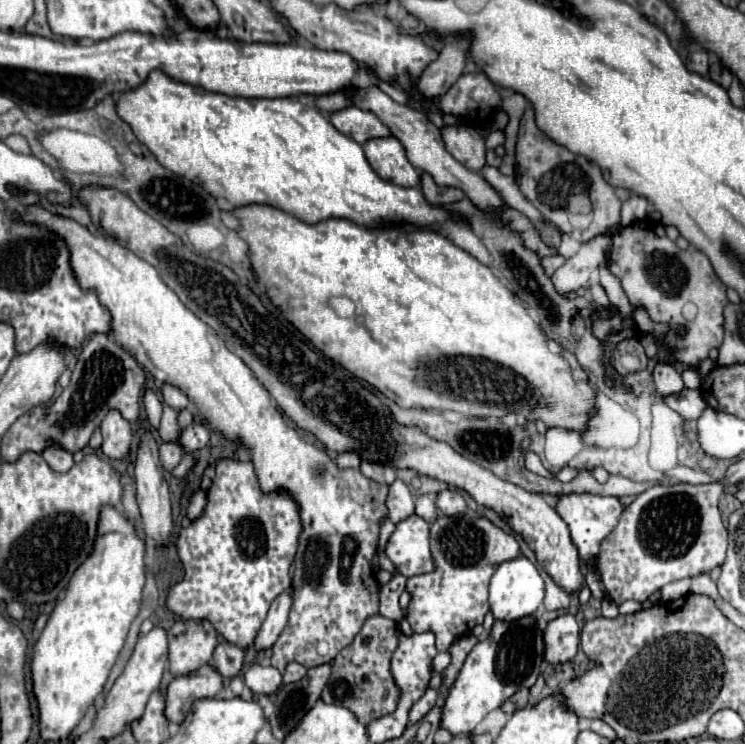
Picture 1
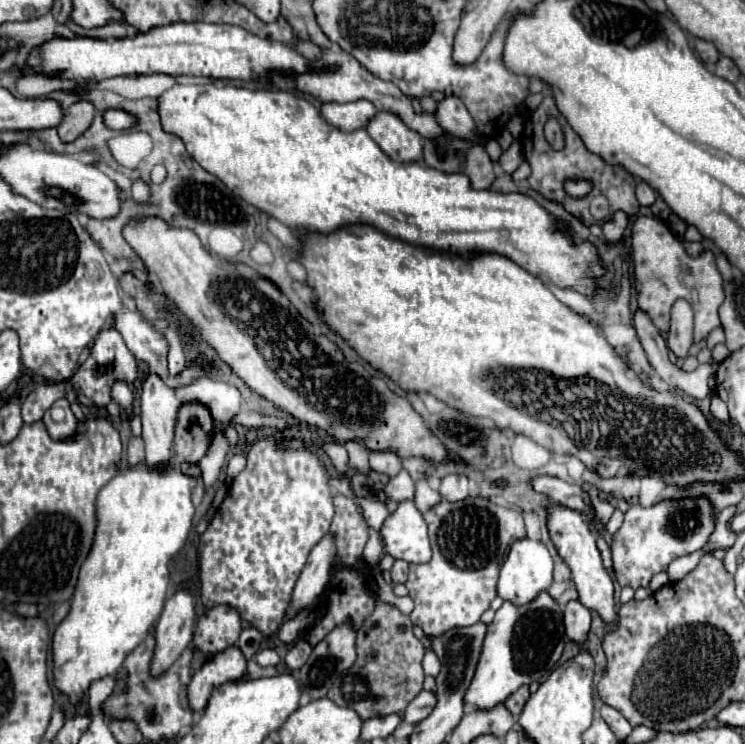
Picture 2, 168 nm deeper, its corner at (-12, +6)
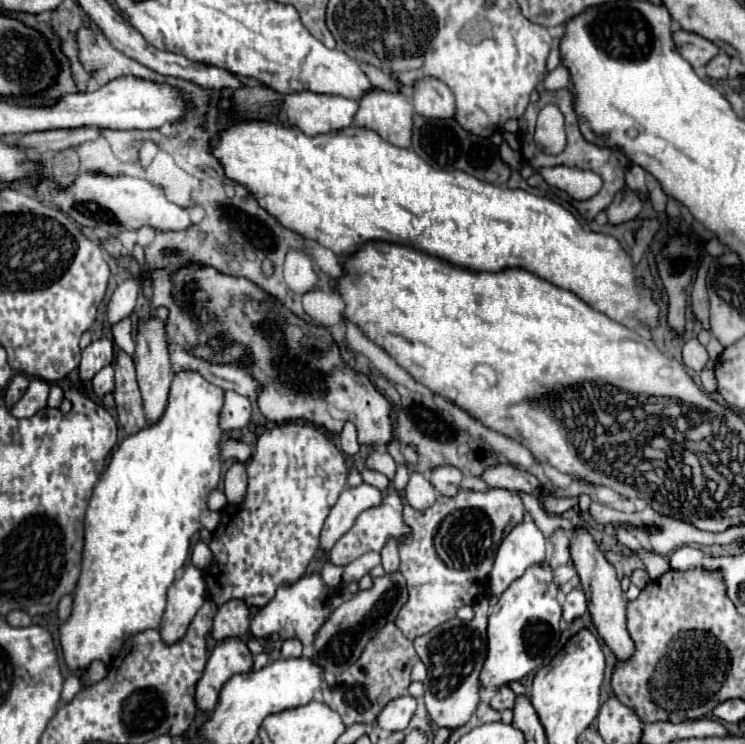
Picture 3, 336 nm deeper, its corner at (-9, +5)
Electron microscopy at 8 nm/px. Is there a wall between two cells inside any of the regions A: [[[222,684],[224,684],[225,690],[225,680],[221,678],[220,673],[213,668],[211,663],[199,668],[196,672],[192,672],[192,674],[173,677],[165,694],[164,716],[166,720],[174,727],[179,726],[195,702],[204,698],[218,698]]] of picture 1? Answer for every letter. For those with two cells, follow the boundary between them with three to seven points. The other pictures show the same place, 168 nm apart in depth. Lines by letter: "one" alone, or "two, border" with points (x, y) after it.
A: one

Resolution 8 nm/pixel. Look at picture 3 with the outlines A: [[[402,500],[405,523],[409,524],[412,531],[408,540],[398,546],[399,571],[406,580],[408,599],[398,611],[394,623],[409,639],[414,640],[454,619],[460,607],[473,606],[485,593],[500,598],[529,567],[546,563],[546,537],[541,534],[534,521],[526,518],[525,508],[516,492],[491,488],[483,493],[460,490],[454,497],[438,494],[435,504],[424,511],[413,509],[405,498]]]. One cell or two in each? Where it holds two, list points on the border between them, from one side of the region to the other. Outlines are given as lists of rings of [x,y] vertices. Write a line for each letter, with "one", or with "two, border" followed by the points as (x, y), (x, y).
A: two, border (525, 519), (514, 526), (500, 542), (492, 569), (487, 577), (487, 592)

